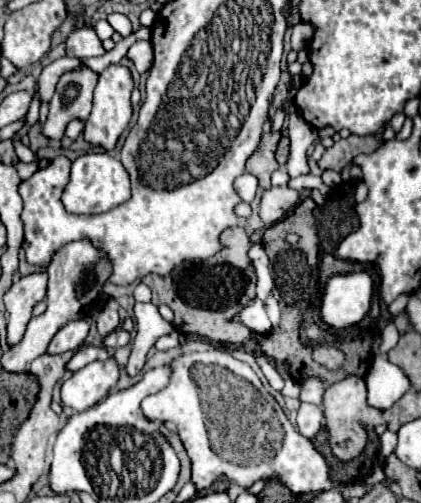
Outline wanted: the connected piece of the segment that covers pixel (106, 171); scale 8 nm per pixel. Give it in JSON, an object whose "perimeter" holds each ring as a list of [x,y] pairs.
{"perimeter":[[[87,153],[73,161],[71,179],[63,193],[63,205],[71,213],[97,215],[105,213],[131,197],[131,181],[123,163],[107,153]]]}

